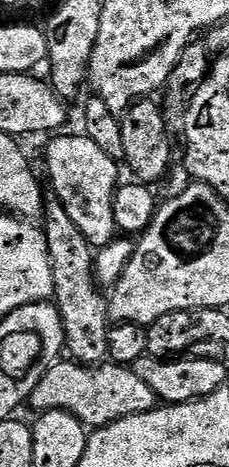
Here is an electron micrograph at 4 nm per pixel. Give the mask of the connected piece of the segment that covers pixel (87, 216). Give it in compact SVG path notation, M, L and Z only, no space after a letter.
M65 135L54 136L54 141L45 149L45 169L53 184L52 194L63 203L67 215L71 215L75 227L83 231L94 250L102 249L103 246L110 245L119 233L113 207L113 197L119 184L118 162L112 161L101 148L95 147L89 137L61 136Z

